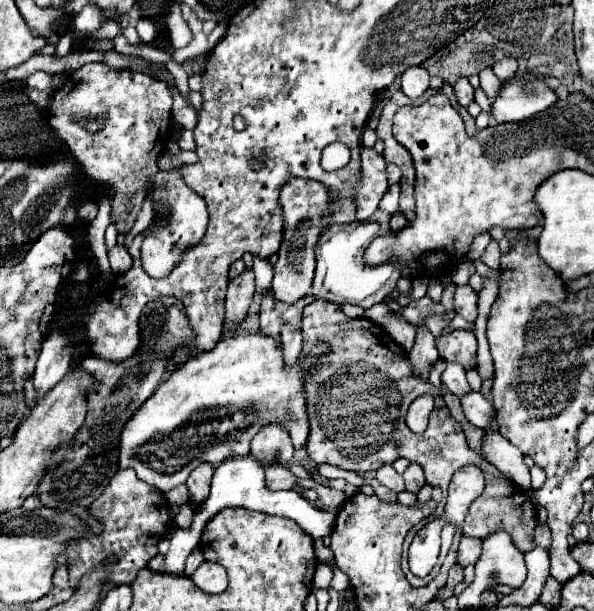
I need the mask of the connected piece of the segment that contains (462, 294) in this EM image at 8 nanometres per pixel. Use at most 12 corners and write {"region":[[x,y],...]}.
{"region":[[457,286],[454,309],[467,322],[477,318],[477,294],[471,286]]}

